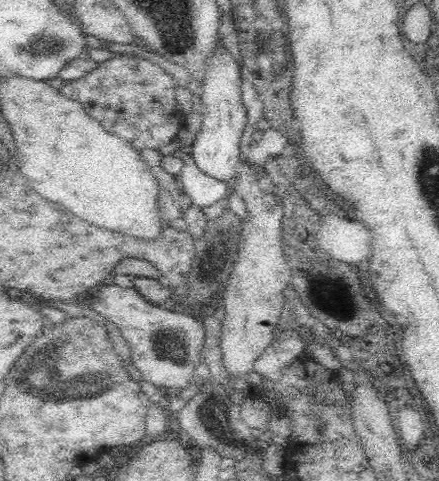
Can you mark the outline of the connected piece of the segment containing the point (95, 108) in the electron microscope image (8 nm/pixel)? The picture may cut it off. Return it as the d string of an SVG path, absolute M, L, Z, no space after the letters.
M115 54L113 58L103 61L96 68L84 73L74 81L65 81L58 92L64 97L82 104L84 112L90 118L100 122L106 132L123 138L133 149L156 149L166 142L176 140L184 126L185 115L176 103L176 81L161 67L136 55Z

